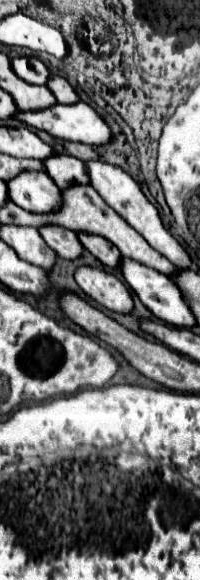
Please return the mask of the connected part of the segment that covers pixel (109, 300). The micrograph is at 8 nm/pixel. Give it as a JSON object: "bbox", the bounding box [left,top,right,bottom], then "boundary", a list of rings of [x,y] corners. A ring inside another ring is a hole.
{"bbox":[75,266,133,314],"boundary":[[[81,266],[75,274],[75,280],[89,298],[99,302],[107,310],[113,310],[119,314],[133,312],[133,296],[129,288],[115,274],[109,274],[99,268]]]}

